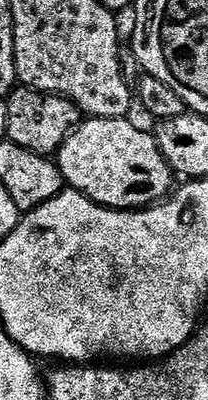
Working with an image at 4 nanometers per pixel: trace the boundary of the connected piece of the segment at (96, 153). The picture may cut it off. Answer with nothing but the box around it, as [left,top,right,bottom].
[57,118,173,211]

